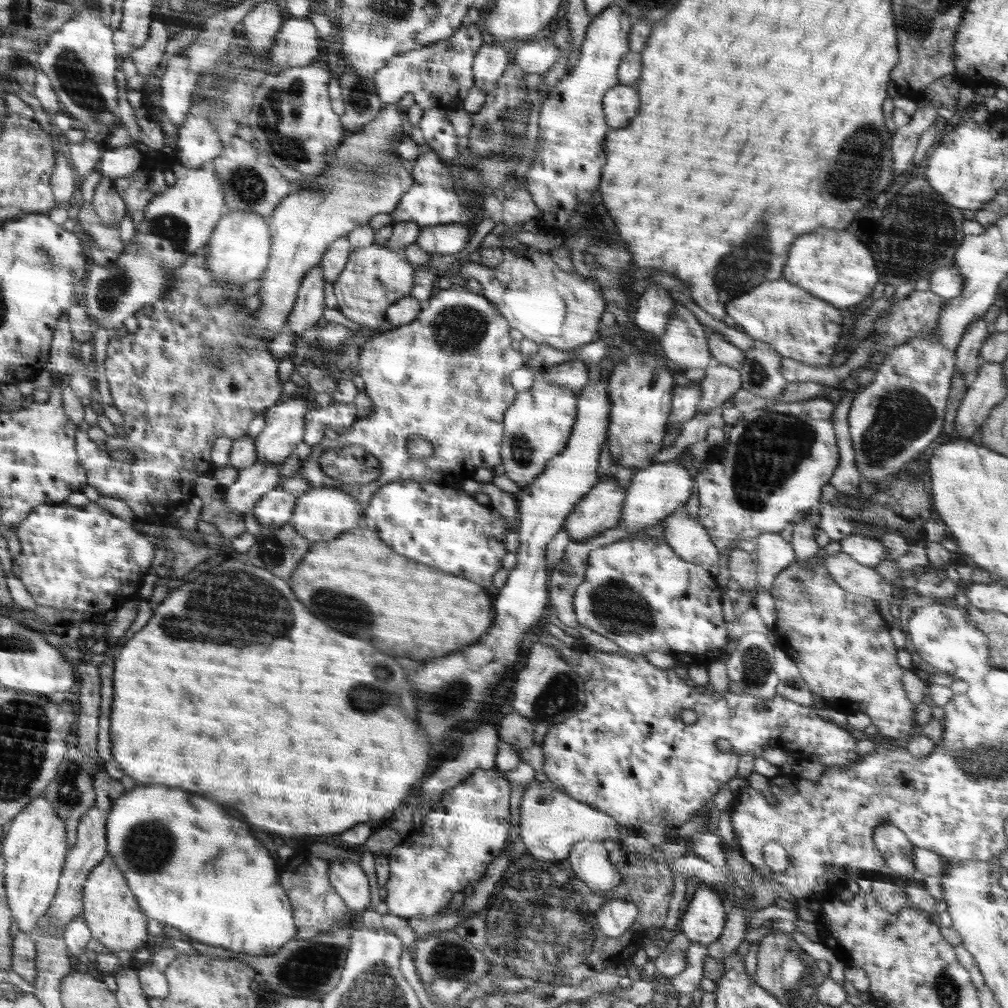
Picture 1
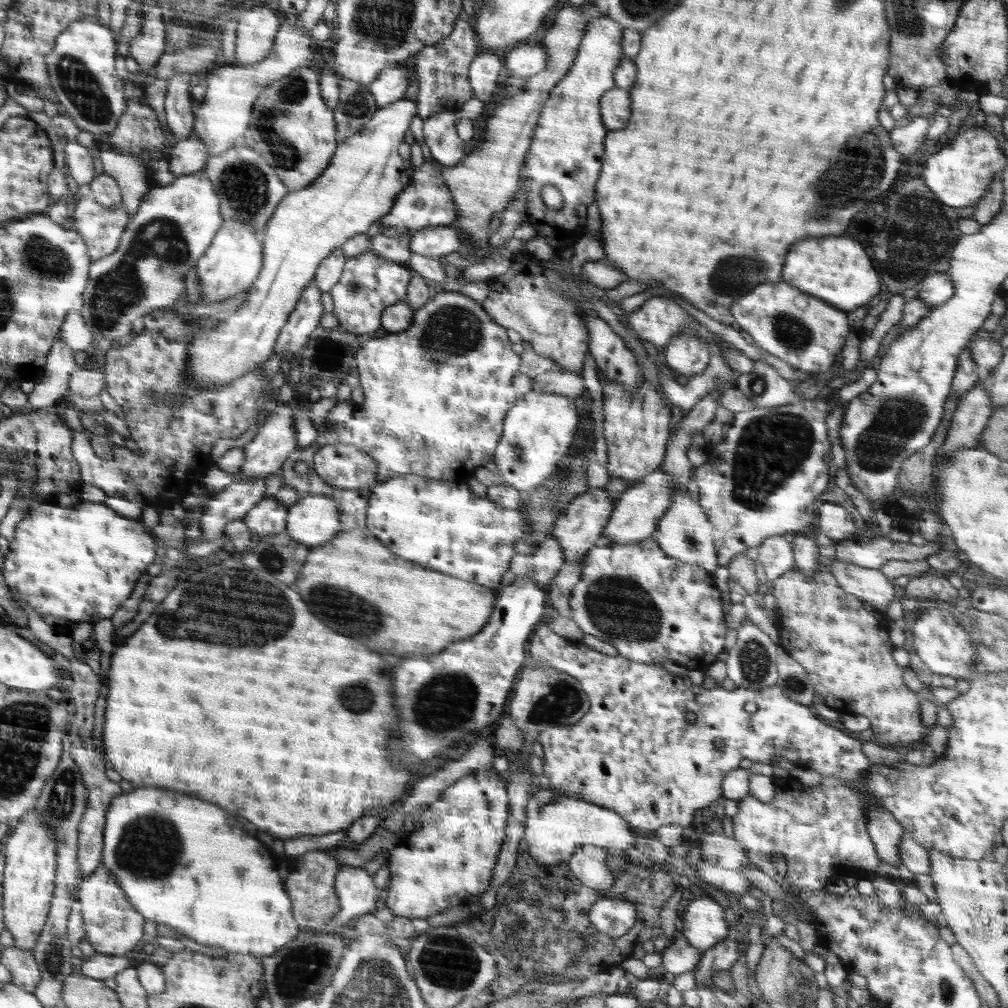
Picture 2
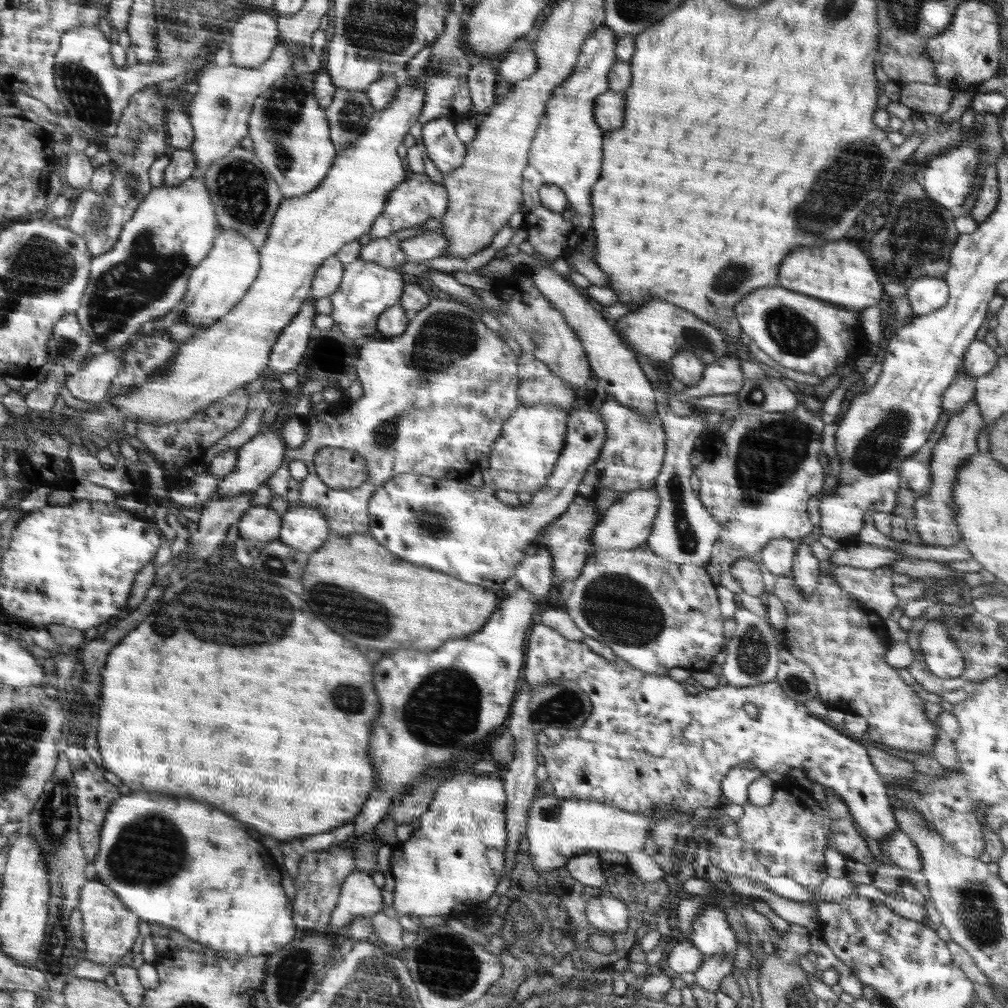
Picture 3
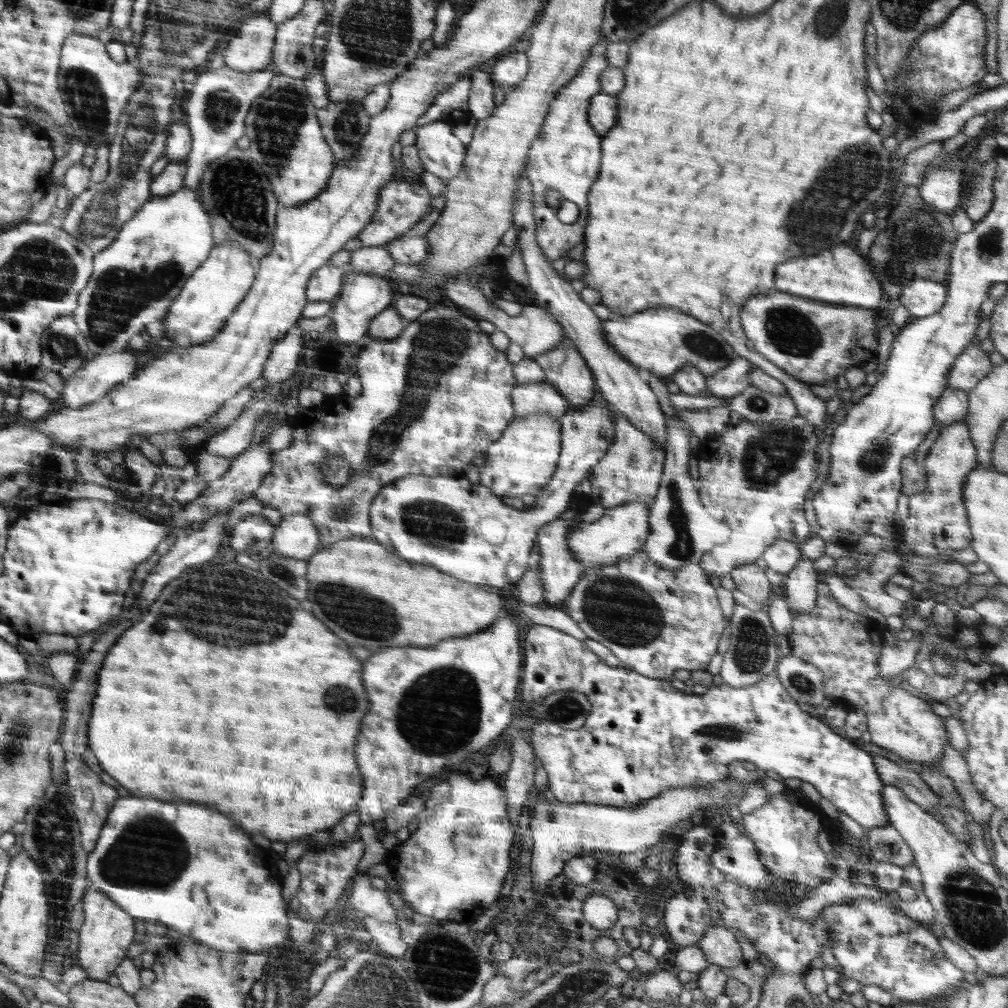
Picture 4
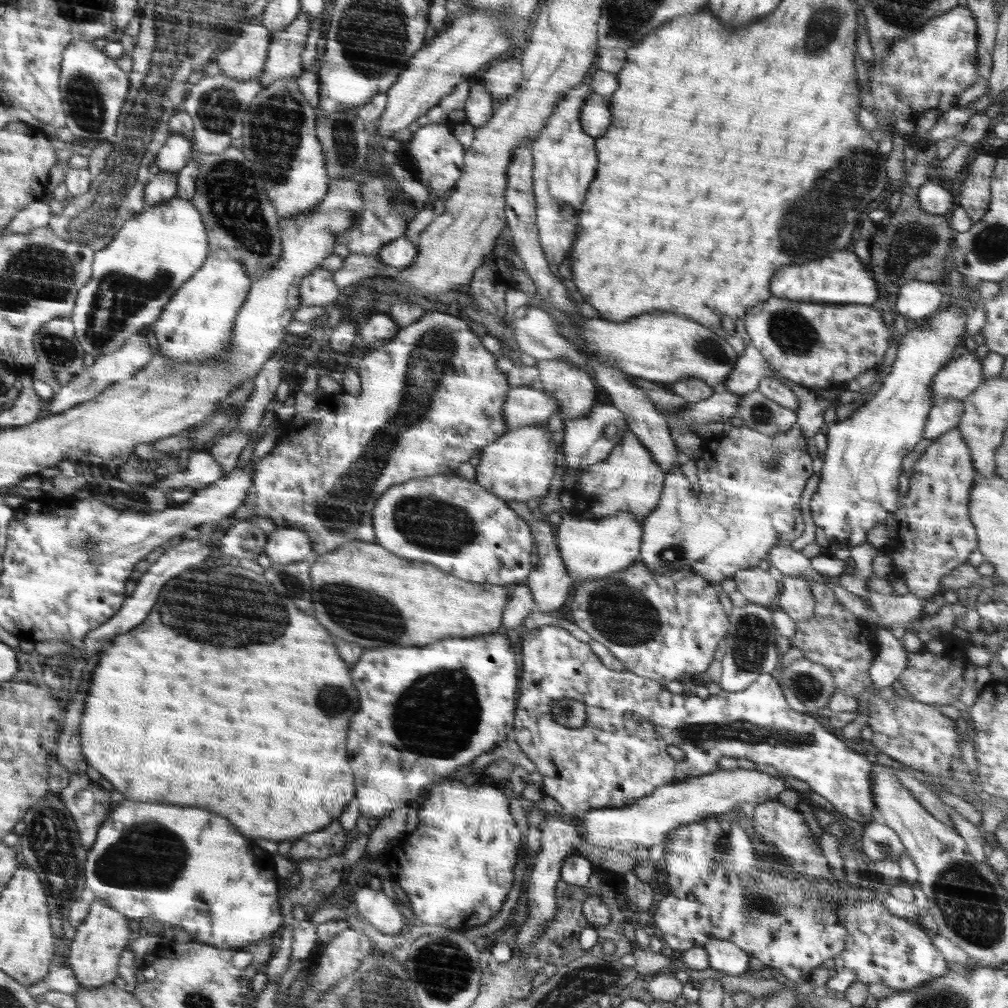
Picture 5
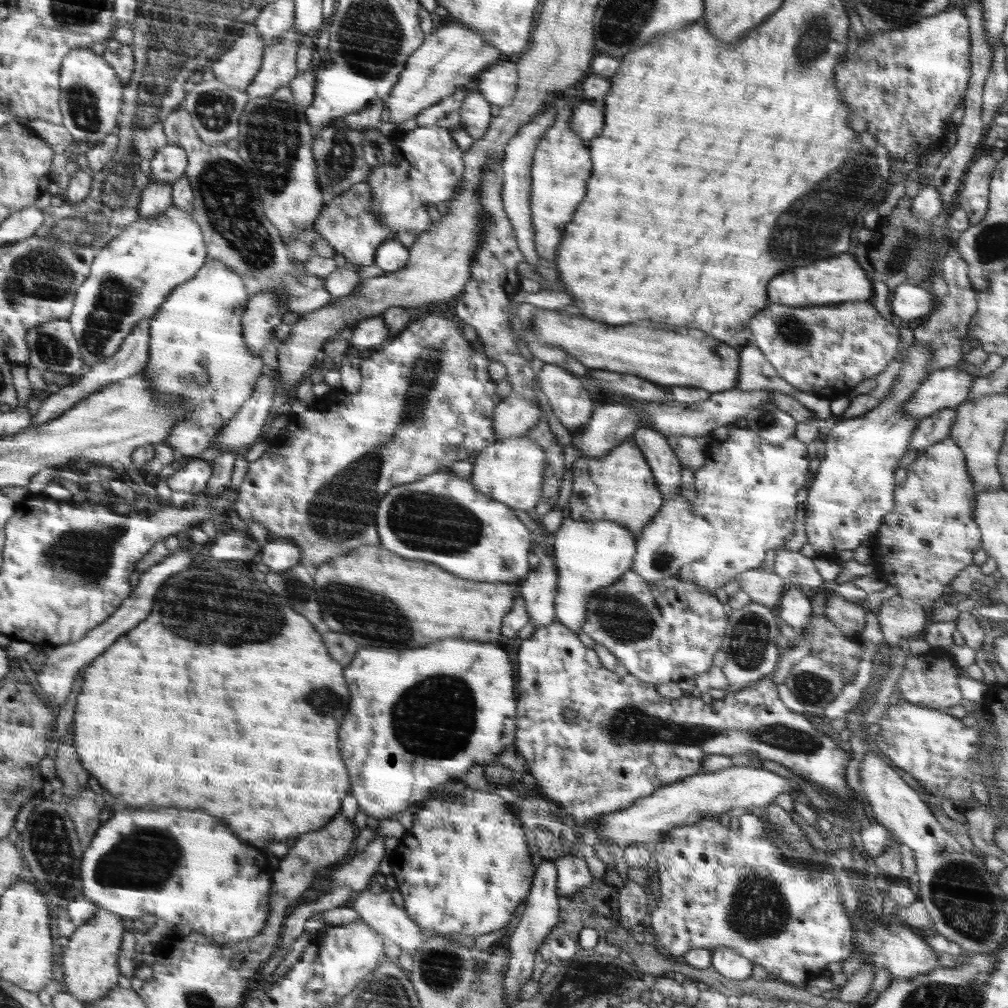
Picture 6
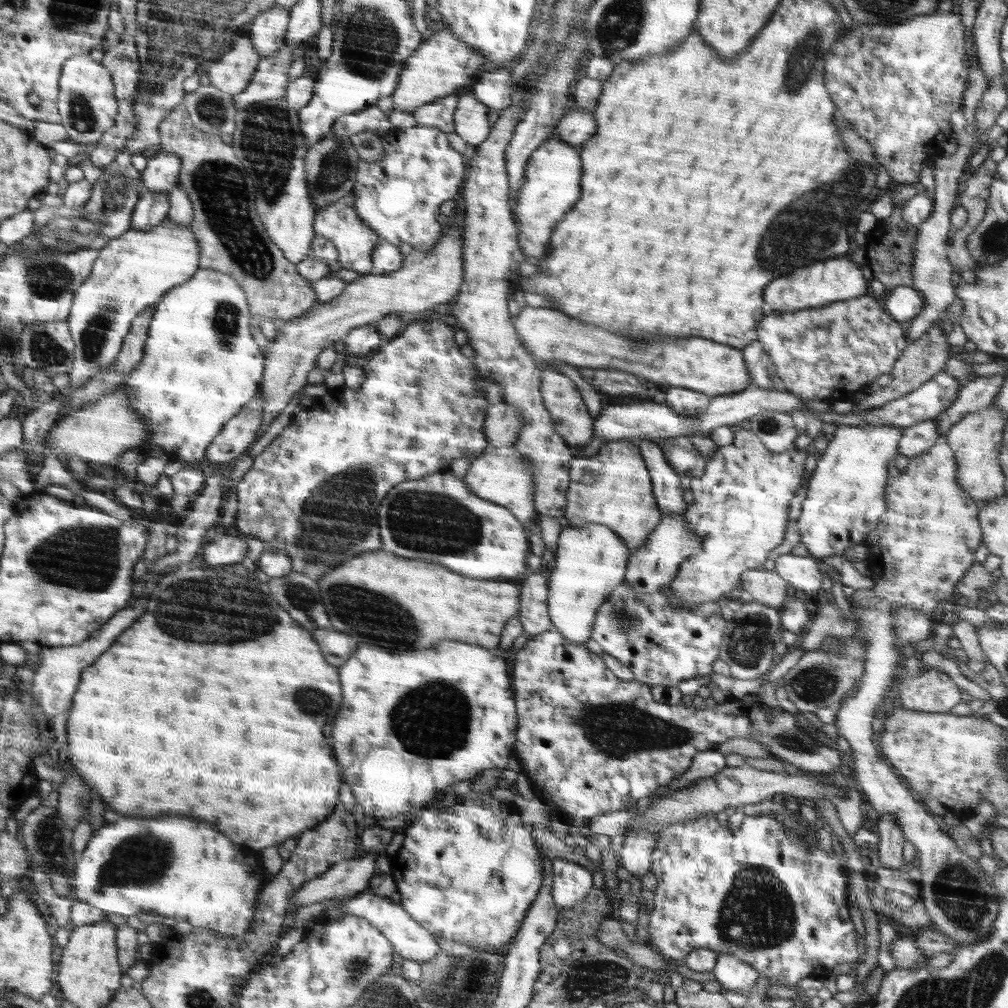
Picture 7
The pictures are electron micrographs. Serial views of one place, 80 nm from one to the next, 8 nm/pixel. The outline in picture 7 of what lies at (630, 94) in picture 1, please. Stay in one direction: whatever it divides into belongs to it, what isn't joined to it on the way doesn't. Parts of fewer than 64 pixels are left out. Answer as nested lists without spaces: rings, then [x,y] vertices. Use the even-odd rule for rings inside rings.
[[[580,108],[569,110],[558,122],[553,134],[560,140],[580,147],[595,133],[596,121],[593,109]]]

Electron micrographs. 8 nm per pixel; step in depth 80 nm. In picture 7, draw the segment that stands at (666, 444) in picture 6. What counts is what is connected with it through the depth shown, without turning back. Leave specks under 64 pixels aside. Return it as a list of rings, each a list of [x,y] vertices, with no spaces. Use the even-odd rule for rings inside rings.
[[[642,438],[635,441],[649,470],[653,484],[653,495],[661,515],[683,514],[687,503],[680,487],[678,470],[665,458],[656,441]]]

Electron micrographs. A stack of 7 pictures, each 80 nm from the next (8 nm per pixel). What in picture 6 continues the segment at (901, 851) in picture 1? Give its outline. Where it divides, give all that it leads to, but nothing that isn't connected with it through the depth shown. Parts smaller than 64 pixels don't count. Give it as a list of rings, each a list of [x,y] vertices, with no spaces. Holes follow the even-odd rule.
[[[556,622],[536,628],[528,639],[522,640],[517,657],[514,745],[542,788],[544,798],[566,810],[574,819],[576,829],[583,829],[587,820],[598,815],[628,808],[635,800],[650,796],[661,786],[703,772],[701,766],[708,755],[756,754],[760,762],[779,763],[820,785],[840,798],[842,808],[849,813],[848,806],[856,802],[856,795],[845,777],[852,754],[838,747],[828,735],[818,732],[804,714],[788,710],[779,699],[772,678],[764,676],[754,687],[726,693],[723,699],[713,700],[712,704],[705,704],[700,696],[682,696],[672,702],[660,697],[656,686],[650,682],[632,674],[620,677],[612,673],[600,664],[599,656],[591,646],[585,645],[578,635]],[[566,709],[576,713],[572,722],[562,718]]]

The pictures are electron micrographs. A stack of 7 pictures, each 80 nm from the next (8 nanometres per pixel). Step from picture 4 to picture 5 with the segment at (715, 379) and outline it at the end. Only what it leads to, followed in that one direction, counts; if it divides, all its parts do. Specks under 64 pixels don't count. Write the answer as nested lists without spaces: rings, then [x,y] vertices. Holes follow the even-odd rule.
[[[748,346],[737,358],[728,378],[723,384],[720,384],[720,390],[744,395],[756,390],[760,381],[767,376],[775,378],[771,371],[771,365],[758,349],[756,350],[754,346]]]

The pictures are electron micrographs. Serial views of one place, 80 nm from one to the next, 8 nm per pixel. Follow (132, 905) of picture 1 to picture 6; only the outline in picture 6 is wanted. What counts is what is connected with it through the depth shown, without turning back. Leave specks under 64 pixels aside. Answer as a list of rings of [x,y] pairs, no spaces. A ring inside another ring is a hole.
[[[97,907],[96,914],[86,923],[76,927],[62,956],[63,979],[66,990],[80,1002],[96,1002],[104,998],[118,984],[118,960],[126,930],[121,916]]]

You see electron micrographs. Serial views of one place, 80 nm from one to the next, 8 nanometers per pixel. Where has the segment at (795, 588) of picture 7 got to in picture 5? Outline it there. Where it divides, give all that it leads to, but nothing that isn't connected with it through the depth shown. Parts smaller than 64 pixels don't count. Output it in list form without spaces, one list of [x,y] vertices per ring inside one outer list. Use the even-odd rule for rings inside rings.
[[[777,544],[769,550],[767,556],[774,568],[778,568],[784,576],[805,576],[810,583],[819,581],[820,574],[811,565],[811,559],[802,555],[801,551],[796,551],[791,546]]]

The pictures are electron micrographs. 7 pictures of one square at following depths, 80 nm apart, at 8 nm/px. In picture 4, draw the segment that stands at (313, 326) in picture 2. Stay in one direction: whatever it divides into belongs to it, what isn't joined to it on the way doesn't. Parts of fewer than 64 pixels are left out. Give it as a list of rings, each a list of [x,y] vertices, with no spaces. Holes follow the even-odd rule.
[[[298,325],[293,326],[287,337],[272,349],[271,357],[268,358],[267,369],[263,370],[263,378],[266,384],[282,383],[292,376],[302,350],[303,330]]]

